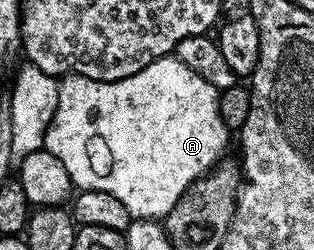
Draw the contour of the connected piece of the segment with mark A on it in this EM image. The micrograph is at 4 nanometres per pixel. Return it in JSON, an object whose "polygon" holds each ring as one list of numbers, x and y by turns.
{"polygon":[[170,54,151,62,145,69,139,70,137,74,131,74,130,77,123,78,121,81,93,81,77,75,64,77,58,86,58,106,55,107,54,118,45,131,43,148,44,151,55,154,55,158,59,158,59,162,63,162,74,189,103,190,103,194,111,194,112,197,119,198,119,202,123,202,123,206,127,206,130,217,151,220,168,216,170,210,175,206,175,202,179,202,179,198,187,191,189,185,200,180,226,155,225,143,228,142,229,136,231,136,230,129,221,123,217,88,177,59,176,55]]}

